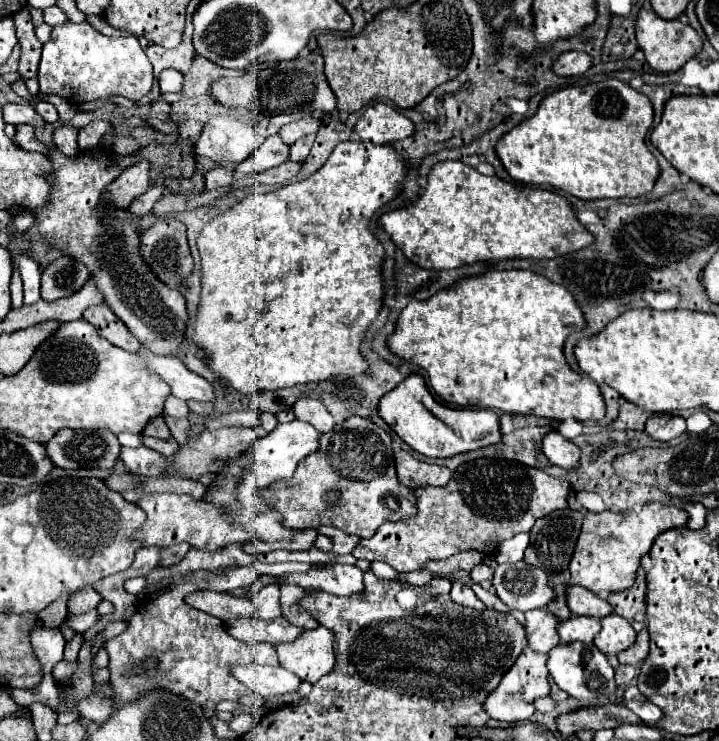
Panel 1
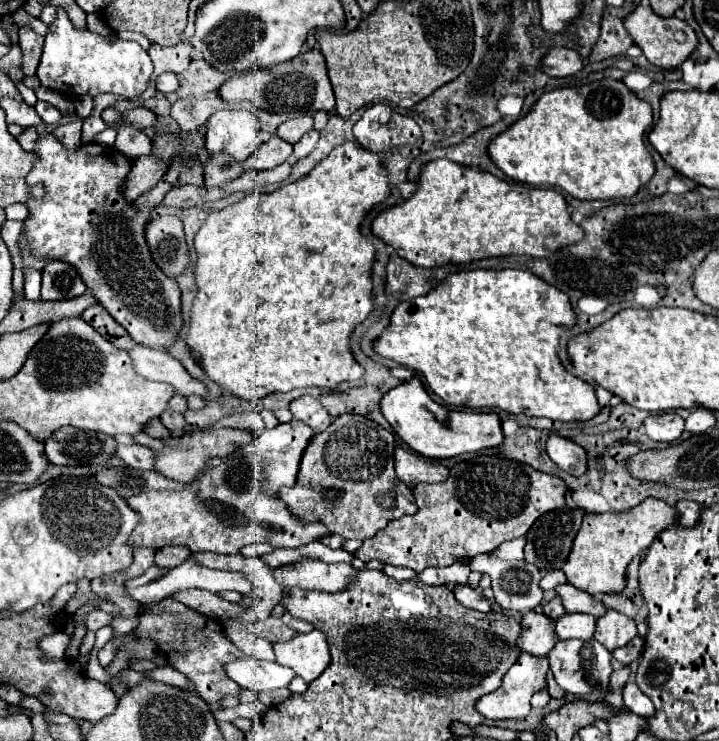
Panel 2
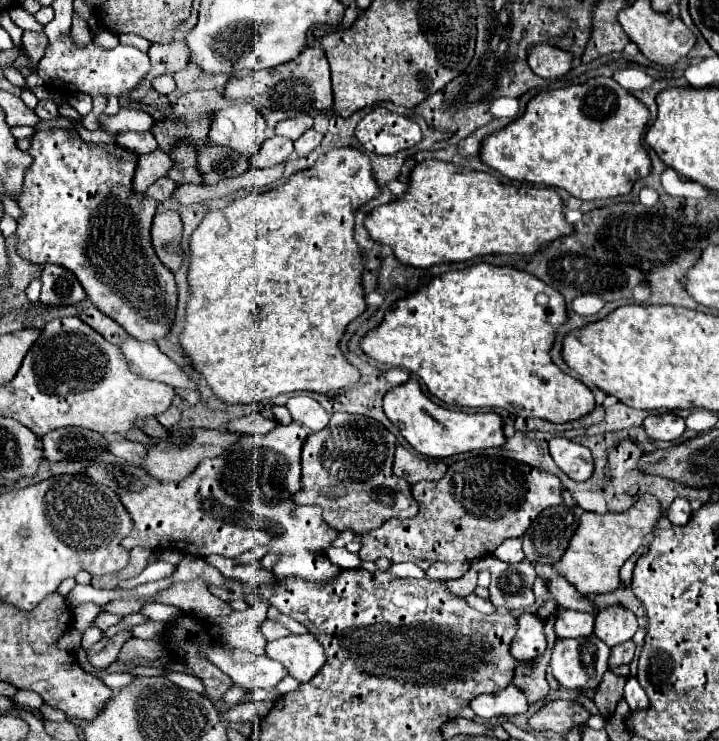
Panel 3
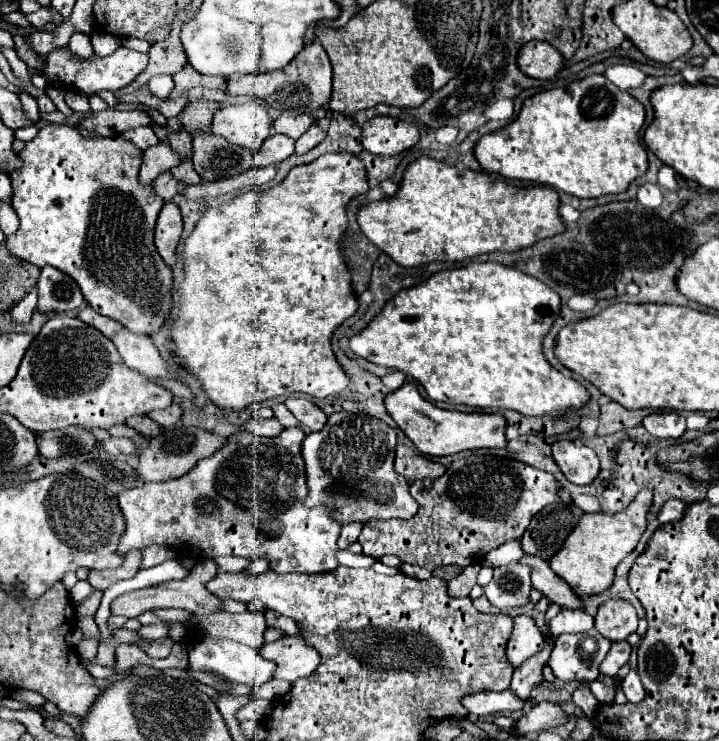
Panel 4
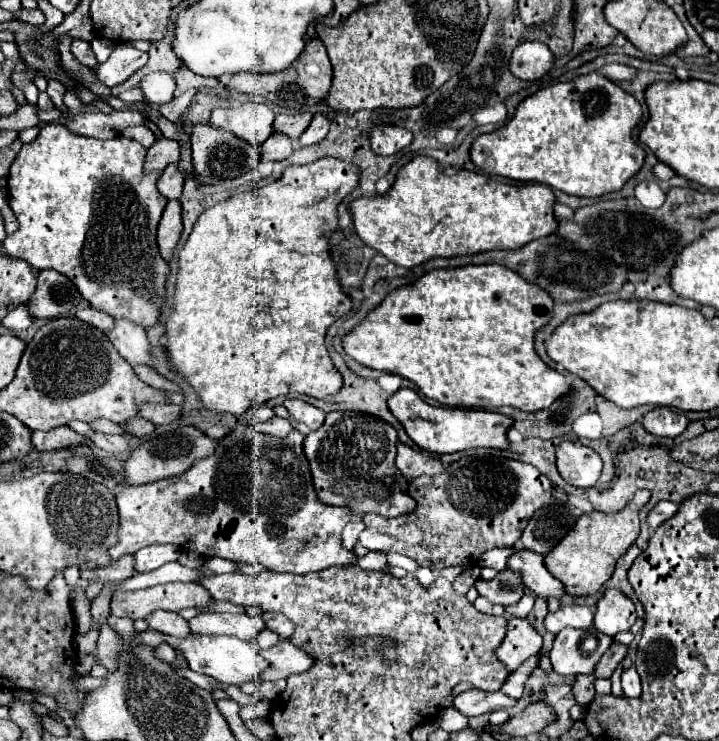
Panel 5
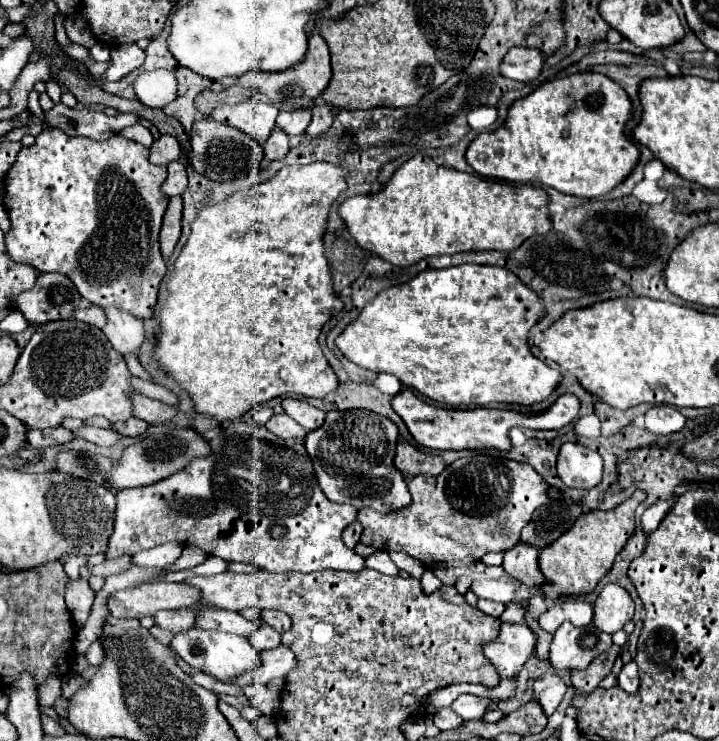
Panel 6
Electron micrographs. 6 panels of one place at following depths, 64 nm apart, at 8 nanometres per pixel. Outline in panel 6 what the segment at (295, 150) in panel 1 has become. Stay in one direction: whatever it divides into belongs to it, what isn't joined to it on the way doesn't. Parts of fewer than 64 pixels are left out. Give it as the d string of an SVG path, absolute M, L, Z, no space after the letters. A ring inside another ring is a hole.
M314 104L312 106L312 122L310 122L310 126L306 128L306 136L310 136L310 138L314 138L314 136L320 136L320 134L324 134L326 132L326 128L332 124L332 112L330 112L330 108L326 106L326 104Z

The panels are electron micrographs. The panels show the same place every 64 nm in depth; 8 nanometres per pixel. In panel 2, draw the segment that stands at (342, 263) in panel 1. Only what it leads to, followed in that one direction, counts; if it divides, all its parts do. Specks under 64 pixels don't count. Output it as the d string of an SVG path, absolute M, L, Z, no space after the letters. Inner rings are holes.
M344 142L342 146L336 146L328 158L324 158L316 168L290 184L284 184L282 188L270 192L270 194L258 194L252 192L244 200L220 210L212 212L204 226L198 230L194 238L196 246L196 284L198 284L198 296L194 298L192 316L190 316L190 332L186 338L186 344L194 354L198 354L200 366L206 370L206 374L220 384L224 390L238 398L246 400L258 400L262 396L268 396L272 392L290 392L294 388L306 388L306 386L318 386L318 388L336 388L344 380L358 380L364 374L364 368L356 362L350 350L350 338L354 334L354 328L362 324L368 314L374 310L374 292L372 292L372 264L376 256L376 248L362 236L360 224L364 216L380 202L384 202L390 196L388 186L388 170L380 158L380 154L368 152L366 148L360 148L356 142Z

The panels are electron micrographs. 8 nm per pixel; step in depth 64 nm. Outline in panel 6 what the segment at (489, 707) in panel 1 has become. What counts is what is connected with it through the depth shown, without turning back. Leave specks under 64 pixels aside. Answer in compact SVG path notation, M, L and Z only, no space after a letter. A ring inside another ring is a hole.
M462 694L452 702L452 710L456 714L460 714L464 720L476 720L476 718L484 716L484 712L488 710L488 706L492 702L496 702L496 700L474 696L474 694Z

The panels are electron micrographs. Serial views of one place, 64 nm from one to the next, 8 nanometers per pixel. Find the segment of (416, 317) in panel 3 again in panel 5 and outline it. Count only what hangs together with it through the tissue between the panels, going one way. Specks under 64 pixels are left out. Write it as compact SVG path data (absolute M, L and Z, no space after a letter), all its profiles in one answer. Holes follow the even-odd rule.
M468 264L468 266L460 266L460 268L444 268L444 270L432 270L426 276L422 276L420 280L416 280L414 284L402 286L392 290L378 308L374 308L362 324L358 324L352 332L348 332L342 340L342 346L346 350L348 356L352 356L354 360L358 360L360 364L368 366L368 368L378 368L378 370L386 370L386 372L394 372L410 382L414 382L424 396L428 396L430 400L442 404L442 406L450 406L450 408L468 408L468 410L494 410L500 406L512 406L518 410L526 410L526 412L536 412L536 410L544 410L550 408L558 398L566 396L570 392L570 382L566 382L566 376L562 376L560 372L556 372L554 368L550 368L538 354L534 348L534 334L538 330L542 330L550 320L552 320L552 308L554 308L554 298L544 292L544 288L540 288L538 284L532 284L528 280L524 280L520 274L504 268L502 264Z

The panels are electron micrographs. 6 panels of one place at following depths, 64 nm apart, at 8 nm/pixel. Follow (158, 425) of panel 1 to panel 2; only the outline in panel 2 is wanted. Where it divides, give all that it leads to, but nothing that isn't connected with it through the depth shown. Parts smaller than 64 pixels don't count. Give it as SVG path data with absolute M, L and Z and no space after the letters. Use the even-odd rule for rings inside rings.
M152 418L152 420L146 424L144 432L146 432L146 434L150 434L152 438L162 438L162 440L170 438L170 430L168 430L168 428L164 428L164 424L160 422L160 418Z

